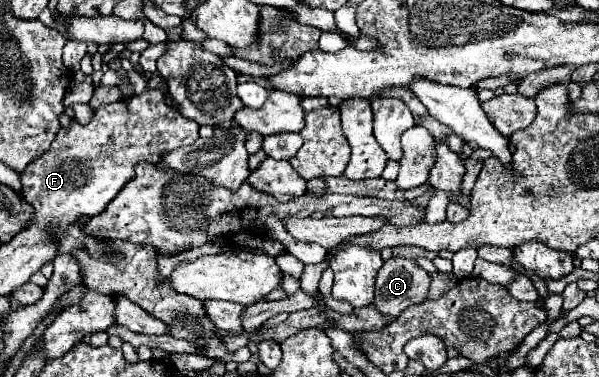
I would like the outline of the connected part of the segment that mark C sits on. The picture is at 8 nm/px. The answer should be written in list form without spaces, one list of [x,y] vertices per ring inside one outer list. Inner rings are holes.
[[[390,258],[376,276],[374,306],[384,318],[398,318],[408,306],[426,300],[430,288],[428,272],[408,258]]]

